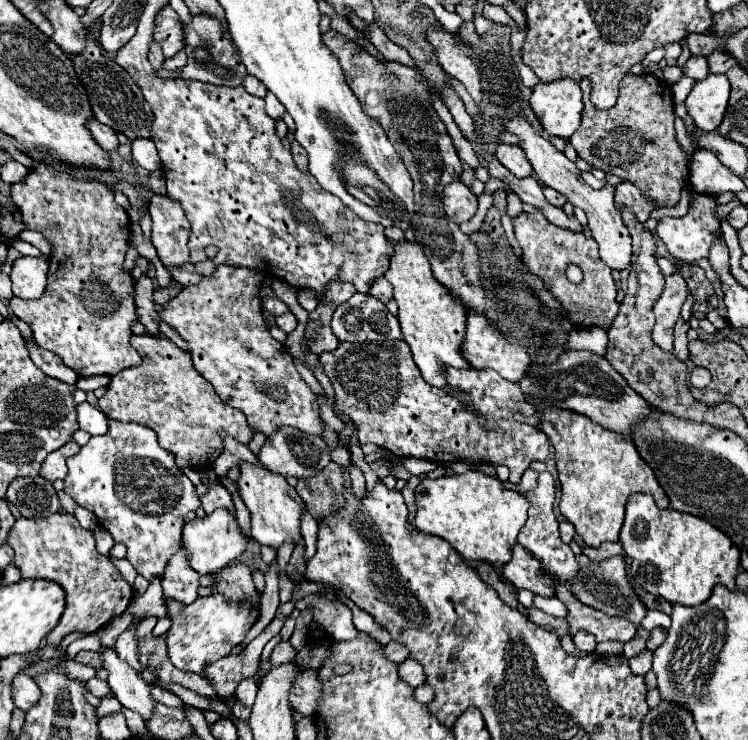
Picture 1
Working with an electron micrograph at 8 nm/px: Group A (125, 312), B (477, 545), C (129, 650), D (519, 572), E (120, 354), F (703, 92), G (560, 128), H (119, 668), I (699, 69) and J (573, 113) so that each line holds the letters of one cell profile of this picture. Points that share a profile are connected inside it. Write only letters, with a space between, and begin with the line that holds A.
A E
B
C
D
F
G J
H
I

